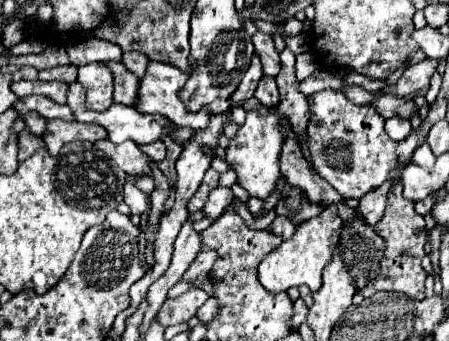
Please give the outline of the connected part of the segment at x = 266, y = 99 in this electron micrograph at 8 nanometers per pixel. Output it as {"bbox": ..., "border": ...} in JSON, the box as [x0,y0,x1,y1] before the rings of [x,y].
{"bbox":[254,76,280,106],"border":[[[264,76],[260,82],[258,82],[258,88],[256,88],[256,94],[254,98],[262,104],[262,106],[278,106],[280,102],[280,96],[278,96],[278,86],[276,86],[276,80],[270,78],[270,76]]]}

